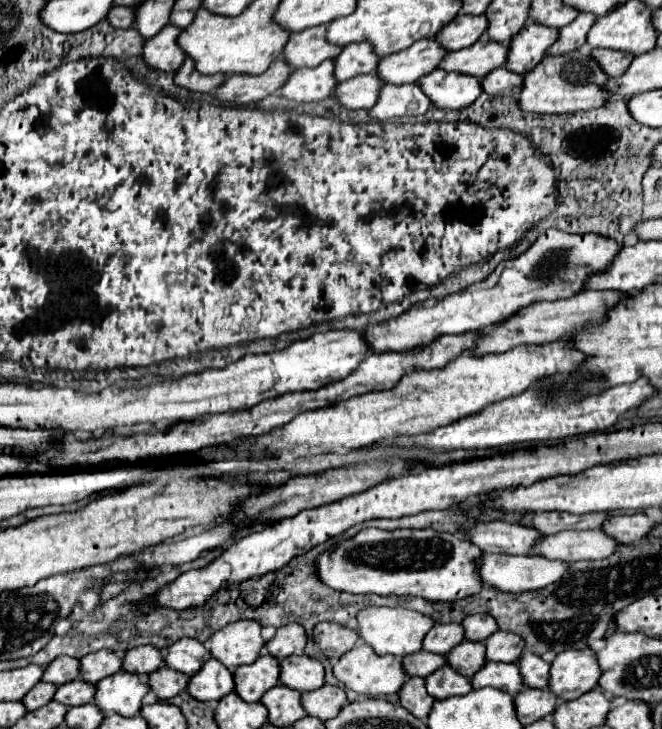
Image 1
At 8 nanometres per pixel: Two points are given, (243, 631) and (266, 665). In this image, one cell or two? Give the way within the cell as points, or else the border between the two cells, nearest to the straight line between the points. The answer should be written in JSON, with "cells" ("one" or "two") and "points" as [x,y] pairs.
{"cells":"two","points":[[234,673],[234,671],[239,666],[252,664],[255,660],[259,659],[259,656],[262,655],[263,652],[265,652]]}

